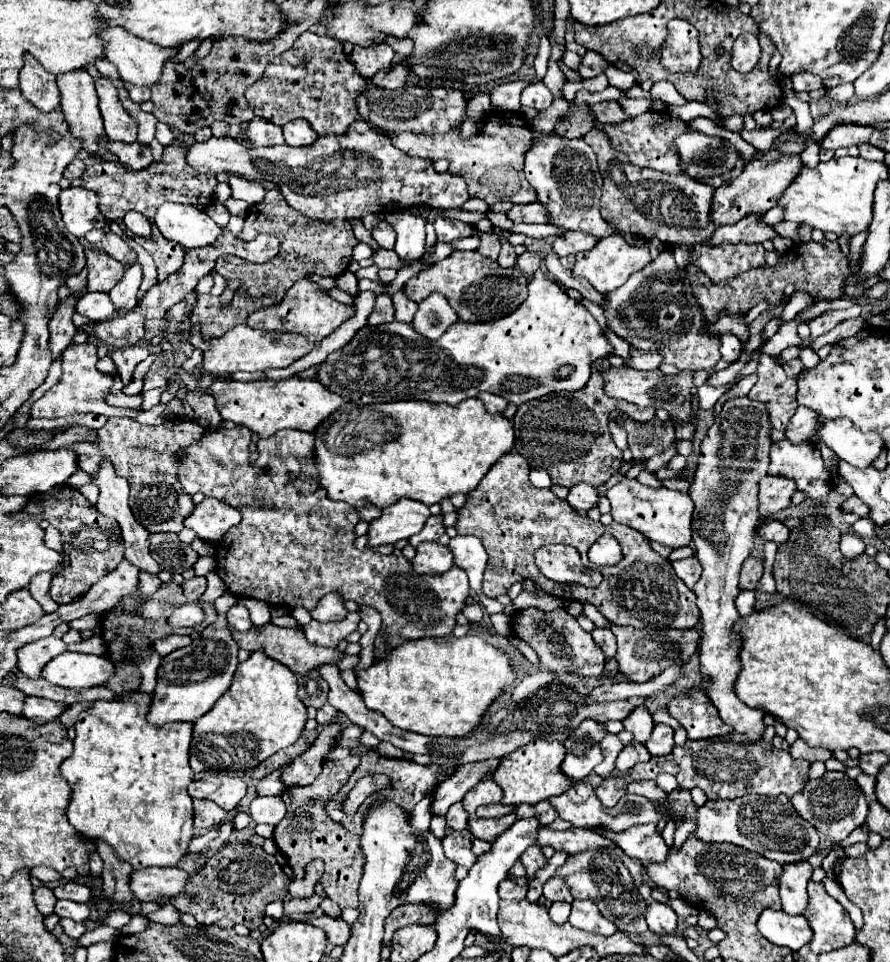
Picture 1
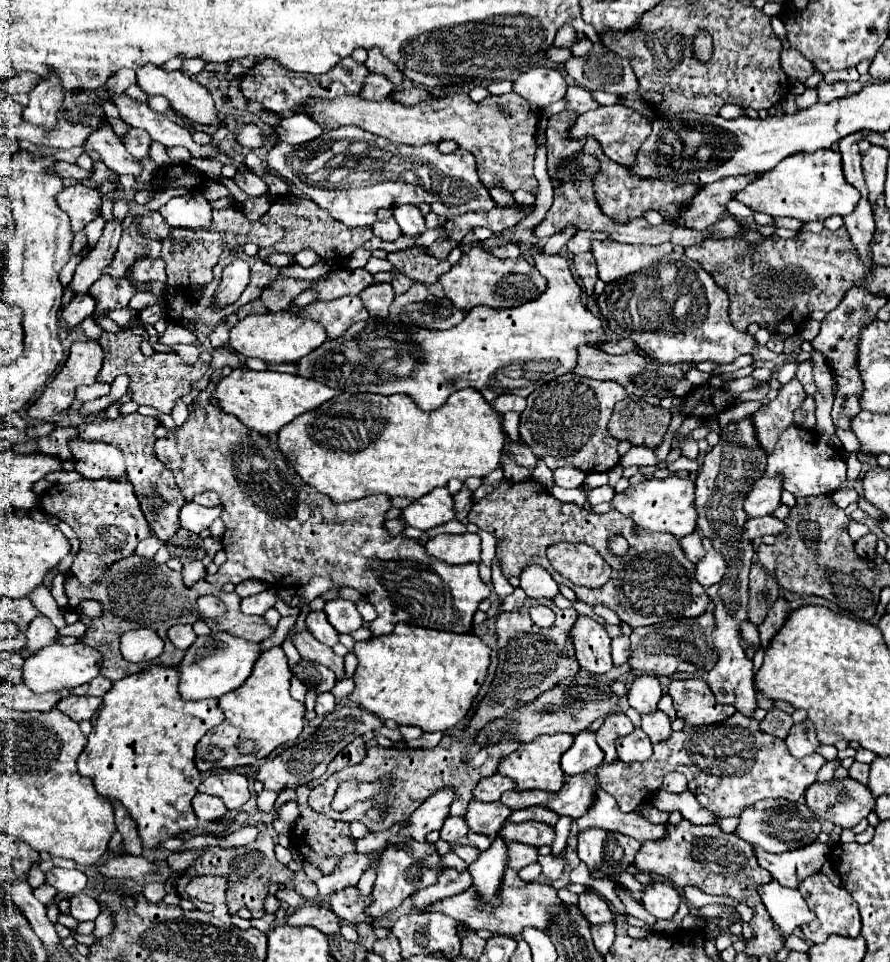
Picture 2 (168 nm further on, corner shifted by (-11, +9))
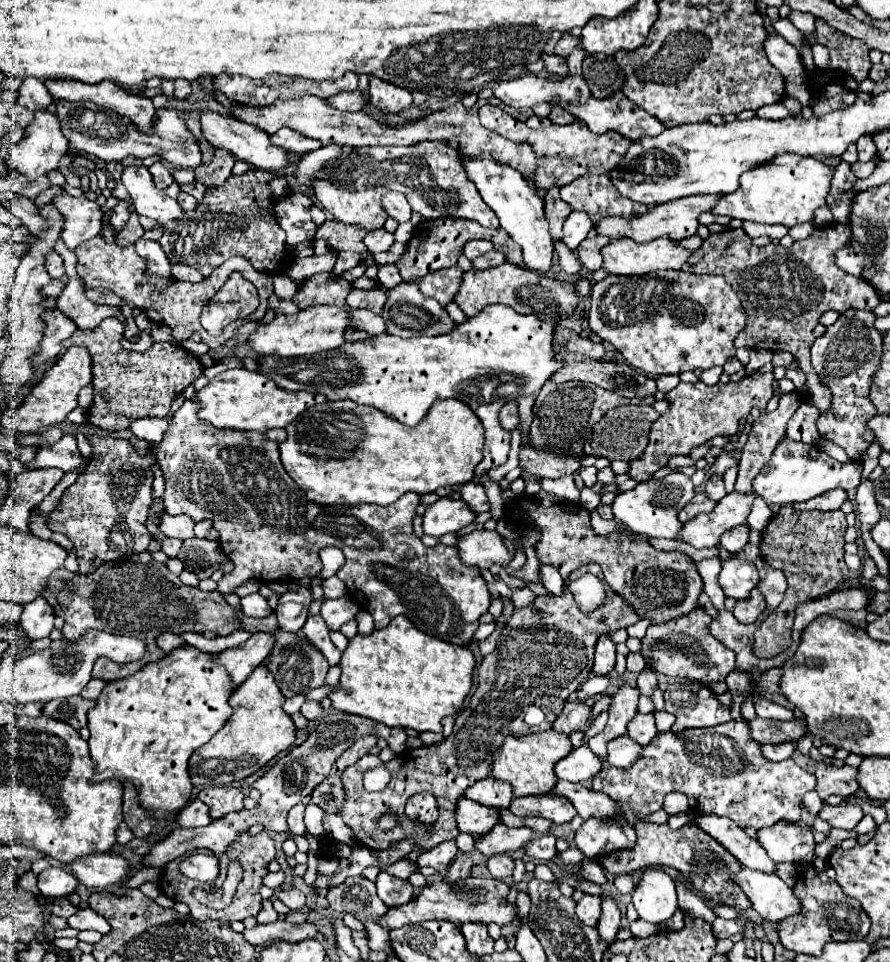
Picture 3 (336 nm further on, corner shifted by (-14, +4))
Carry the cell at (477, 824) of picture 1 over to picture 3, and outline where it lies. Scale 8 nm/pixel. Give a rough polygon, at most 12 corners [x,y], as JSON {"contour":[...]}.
{"contour":[[469,799],[455,805],[457,829],[485,835],[499,823],[493,807]]}

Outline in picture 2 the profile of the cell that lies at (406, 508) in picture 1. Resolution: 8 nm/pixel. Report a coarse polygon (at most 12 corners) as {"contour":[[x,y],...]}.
{"contour":[[436,488],[402,510],[408,526],[428,530],[454,520],[448,488]]}

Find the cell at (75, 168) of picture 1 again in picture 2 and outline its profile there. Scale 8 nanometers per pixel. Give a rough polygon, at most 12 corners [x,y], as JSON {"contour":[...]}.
{"contour":[[58,162],[54,168],[62,178],[86,180],[88,170],[78,164]]}

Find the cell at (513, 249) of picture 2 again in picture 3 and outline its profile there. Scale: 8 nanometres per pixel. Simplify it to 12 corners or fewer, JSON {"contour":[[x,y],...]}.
{"contour":[[493,249],[473,259],[473,269],[489,269],[505,263],[503,253]]}

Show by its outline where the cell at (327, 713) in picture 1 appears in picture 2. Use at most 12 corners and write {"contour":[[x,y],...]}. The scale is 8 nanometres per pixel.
{"contour":[[332,692],[318,694],[316,714],[330,714],[336,708]]}

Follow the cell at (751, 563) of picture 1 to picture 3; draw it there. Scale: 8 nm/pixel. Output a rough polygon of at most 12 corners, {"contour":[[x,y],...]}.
{"contour":[[759,589],[751,599],[737,601],[733,615],[739,623],[755,623],[765,611]]}

